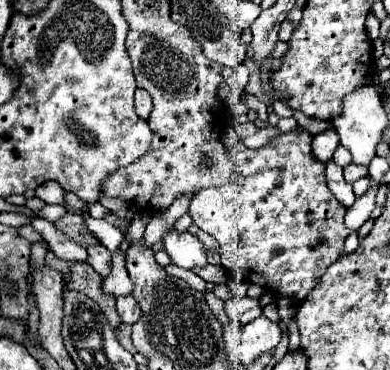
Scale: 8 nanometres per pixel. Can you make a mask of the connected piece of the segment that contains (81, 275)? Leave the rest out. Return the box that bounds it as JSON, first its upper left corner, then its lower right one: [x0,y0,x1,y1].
[66,262,122,334]

